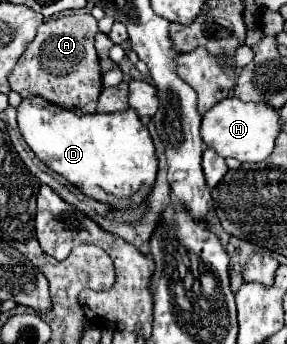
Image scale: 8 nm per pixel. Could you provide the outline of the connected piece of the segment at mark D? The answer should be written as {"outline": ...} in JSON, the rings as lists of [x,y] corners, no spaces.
{"outline":[[[30,96],[22,100],[22,106],[18,106],[18,128],[26,144],[38,156],[38,160],[42,160],[50,170],[62,174],[70,184],[78,186],[84,194],[92,196],[94,200],[108,202],[114,208],[130,208],[144,202],[146,190],[150,190],[150,186],[154,184],[158,170],[154,144],[134,108],[114,114],[84,114],[82,110],[54,106],[44,98]]]}

